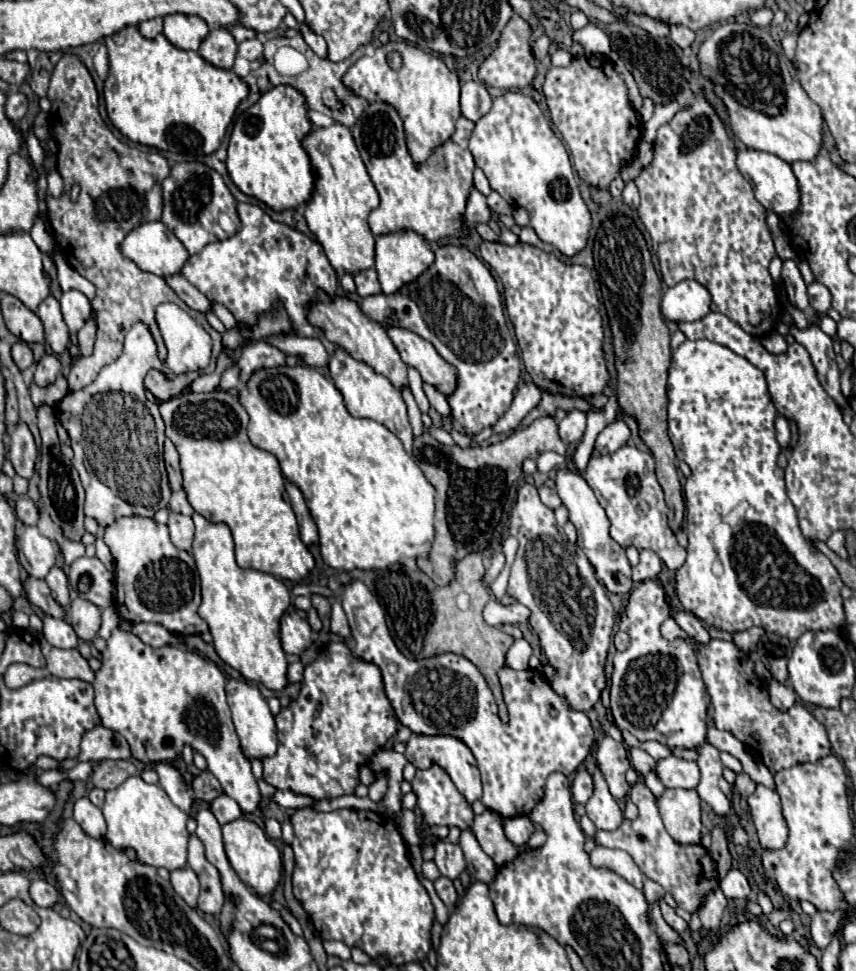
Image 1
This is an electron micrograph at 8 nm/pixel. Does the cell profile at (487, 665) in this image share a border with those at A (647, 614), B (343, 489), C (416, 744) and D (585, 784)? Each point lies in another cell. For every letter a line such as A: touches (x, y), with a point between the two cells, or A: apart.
A: apart
B: touches (380, 568)
C: apart
D: apart

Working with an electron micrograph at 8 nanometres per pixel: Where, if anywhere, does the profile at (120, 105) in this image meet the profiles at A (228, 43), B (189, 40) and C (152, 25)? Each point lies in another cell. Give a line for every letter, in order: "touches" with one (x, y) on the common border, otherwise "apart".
A: touches (211, 64)
B: touches (175, 45)
C: touches (146, 36)

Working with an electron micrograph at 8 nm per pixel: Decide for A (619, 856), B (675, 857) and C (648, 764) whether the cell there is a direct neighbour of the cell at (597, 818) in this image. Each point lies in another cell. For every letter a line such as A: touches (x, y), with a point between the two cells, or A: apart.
A: apart
B: touches (612, 830)
C: apart

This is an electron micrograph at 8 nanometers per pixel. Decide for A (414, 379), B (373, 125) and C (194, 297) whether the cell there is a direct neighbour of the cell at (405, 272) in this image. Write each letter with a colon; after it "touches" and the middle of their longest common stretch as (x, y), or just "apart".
A: apart
B: touches (406, 228)
C: apart

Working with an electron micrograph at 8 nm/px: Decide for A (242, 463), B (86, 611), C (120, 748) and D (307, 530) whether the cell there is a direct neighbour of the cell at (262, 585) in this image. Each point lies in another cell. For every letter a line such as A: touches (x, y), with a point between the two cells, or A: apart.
A: touches (234, 547)
B: apart
C: apart
D: apart

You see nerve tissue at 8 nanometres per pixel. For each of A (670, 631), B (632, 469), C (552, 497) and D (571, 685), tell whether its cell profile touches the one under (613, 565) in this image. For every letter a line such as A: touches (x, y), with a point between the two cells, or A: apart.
A: apart
B: touches (603, 510)
C: touches (558, 495)
D: touches (592, 567)

